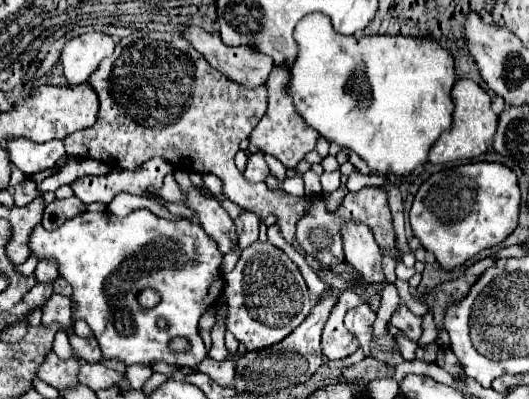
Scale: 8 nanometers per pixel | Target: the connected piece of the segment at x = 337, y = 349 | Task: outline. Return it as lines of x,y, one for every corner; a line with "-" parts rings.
351,290
343,292
335,304
335,308
331,310
331,316
325,324
325,332
323,332
323,354
329,360
339,360
339,358
347,358
357,350
359,342
357,338
345,328
343,318
347,314
347,310
361,306
363,298

